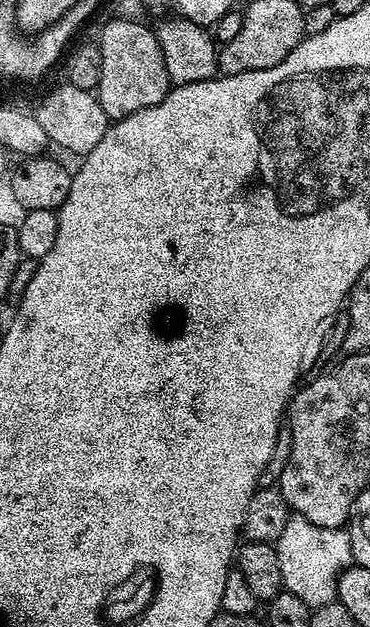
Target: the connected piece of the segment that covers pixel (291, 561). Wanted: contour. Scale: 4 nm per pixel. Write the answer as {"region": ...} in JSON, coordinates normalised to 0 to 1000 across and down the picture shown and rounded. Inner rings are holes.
{"region":[[[803,821],[778,828],[778,841],[768,841],[741,876],[757,895],[770,944],[822,955],[841,973],[905,959],[919,917],[946,906],[957,892],[946,852],[932,842],[854,841],[854,834],[832,834],[832,828]]]}

